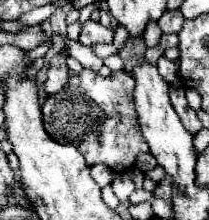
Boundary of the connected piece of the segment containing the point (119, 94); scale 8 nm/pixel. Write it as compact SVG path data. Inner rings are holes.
M87 68L77 74L69 72L67 86L57 94L47 96L41 106L43 126L53 140L75 144L89 166L101 162L115 172L127 172L139 154L149 152L147 142L139 132L133 88L135 80L125 70L111 72L107 78L101 78L97 72Z

